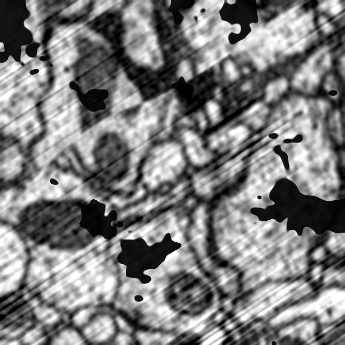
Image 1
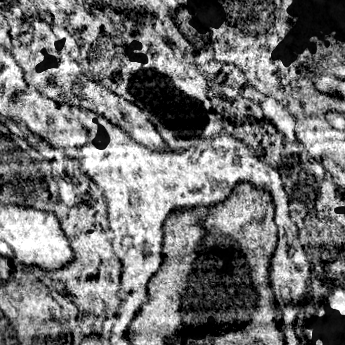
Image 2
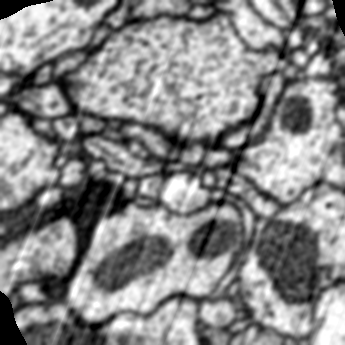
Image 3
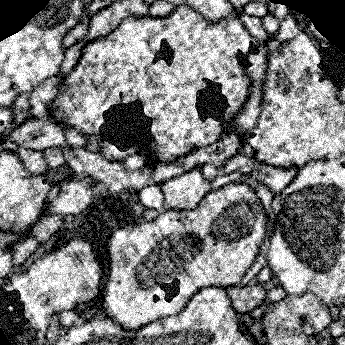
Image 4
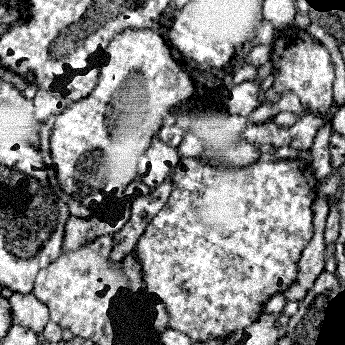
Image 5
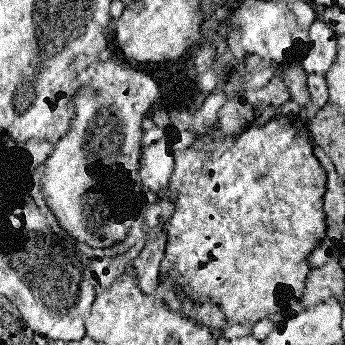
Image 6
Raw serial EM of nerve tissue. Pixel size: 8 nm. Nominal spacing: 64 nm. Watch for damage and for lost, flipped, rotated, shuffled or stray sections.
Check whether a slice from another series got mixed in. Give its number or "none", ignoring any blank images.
2

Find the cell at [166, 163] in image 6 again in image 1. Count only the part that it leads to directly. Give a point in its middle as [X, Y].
[166, 163]

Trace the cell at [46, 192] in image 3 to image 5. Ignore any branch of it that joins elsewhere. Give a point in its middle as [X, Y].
[262, 55]

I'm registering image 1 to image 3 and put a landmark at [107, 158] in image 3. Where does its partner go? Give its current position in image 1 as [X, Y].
[230, 107]

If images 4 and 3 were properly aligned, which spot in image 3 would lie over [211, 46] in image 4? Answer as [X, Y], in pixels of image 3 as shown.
[239, 58]

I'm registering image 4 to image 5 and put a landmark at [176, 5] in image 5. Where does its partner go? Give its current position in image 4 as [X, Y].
[80, 313]

